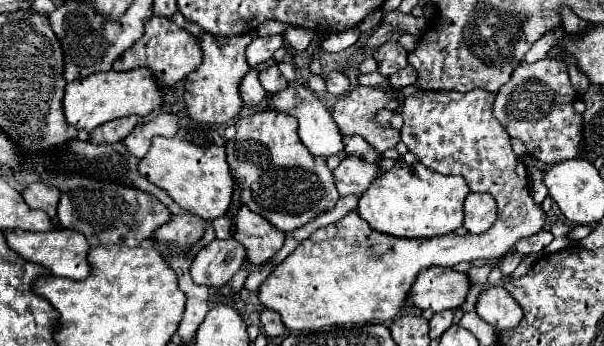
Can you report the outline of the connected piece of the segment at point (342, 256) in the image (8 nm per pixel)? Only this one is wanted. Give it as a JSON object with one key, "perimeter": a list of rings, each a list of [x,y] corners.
{"perimeter":[[[475,89],[467,93],[459,91],[423,91],[407,97],[403,101],[403,131],[401,139],[413,151],[423,165],[429,165],[433,171],[443,175],[461,175],[465,177],[471,191],[483,191],[491,193],[497,201],[497,221],[493,229],[485,231],[483,235],[443,235],[443,237],[431,237],[431,239],[399,239],[399,237],[387,237],[383,233],[377,233],[369,227],[367,221],[363,221],[357,211],[351,211],[341,221],[321,227],[311,233],[309,239],[305,239],[283,263],[279,263],[271,275],[261,283],[259,287],[259,299],[265,307],[277,311],[281,315],[281,321],[287,325],[287,329],[321,329],[329,325],[345,325],[345,323],[383,323],[387,319],[393,319],[401,305],[405,303],[411,285],[415,283],[415,277],[419,271],[431,267],[431,265],[455,265],[461,261],[475,261],[475,259],[489,259],[489,257],[501,257],[505,255],[519,239],[529,237],[543,229],[545,225],[545,211],[535,205],[531,193],[529,193],[529,179],[527,169],[523,161],[513,153],[509,135],[499,125],[499,121],[493,117],[493,93]]]}

